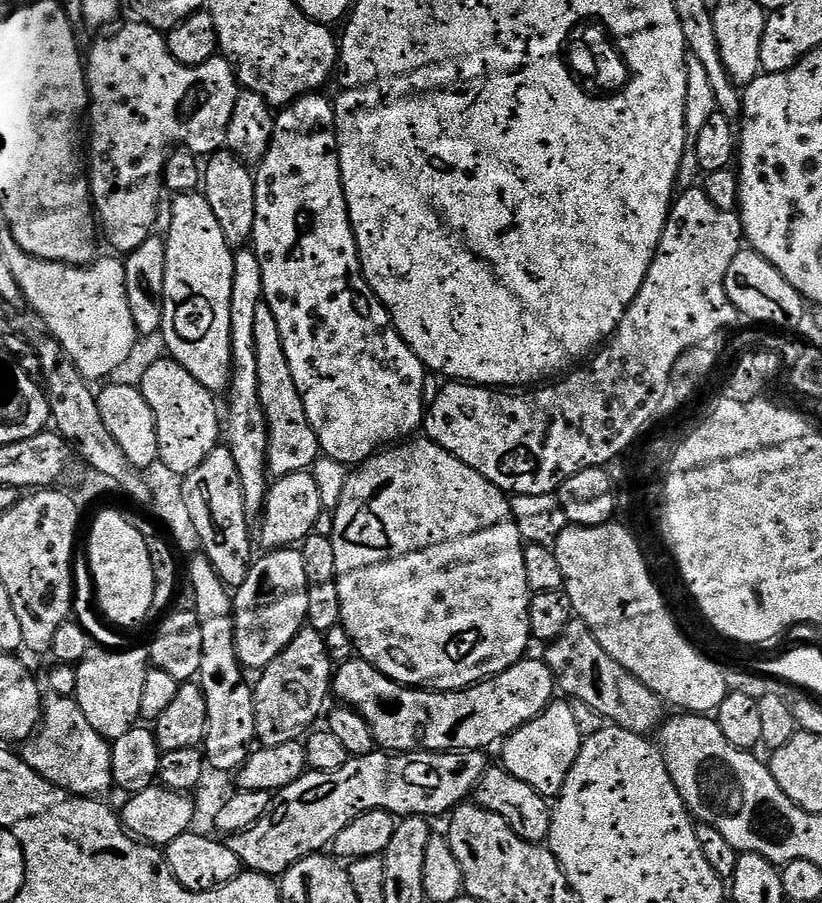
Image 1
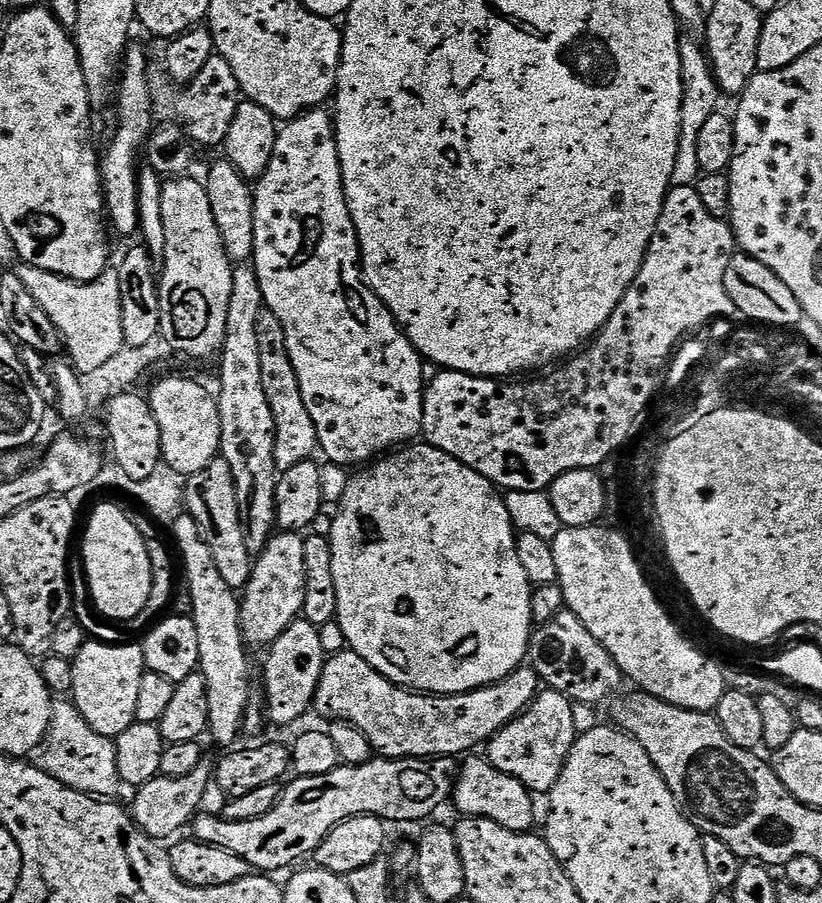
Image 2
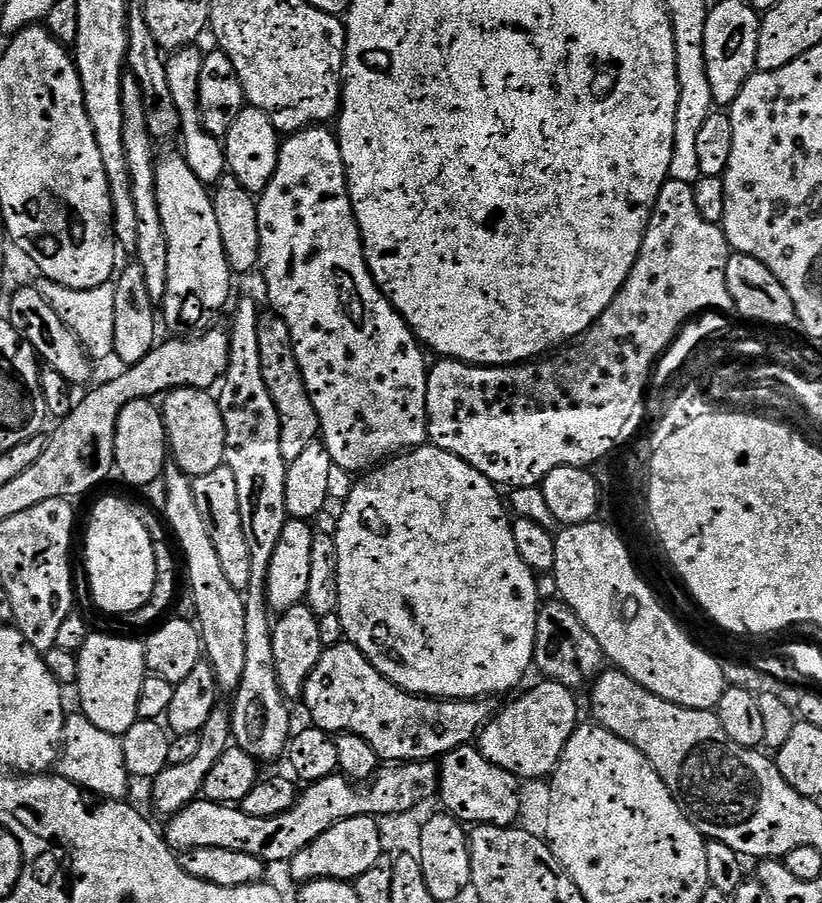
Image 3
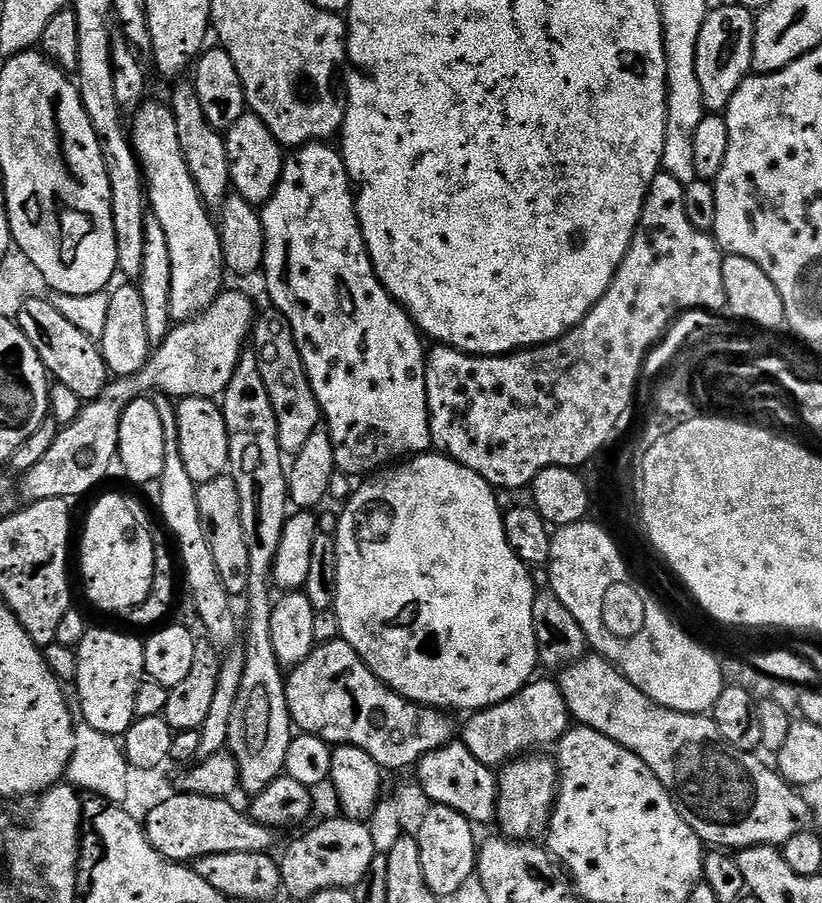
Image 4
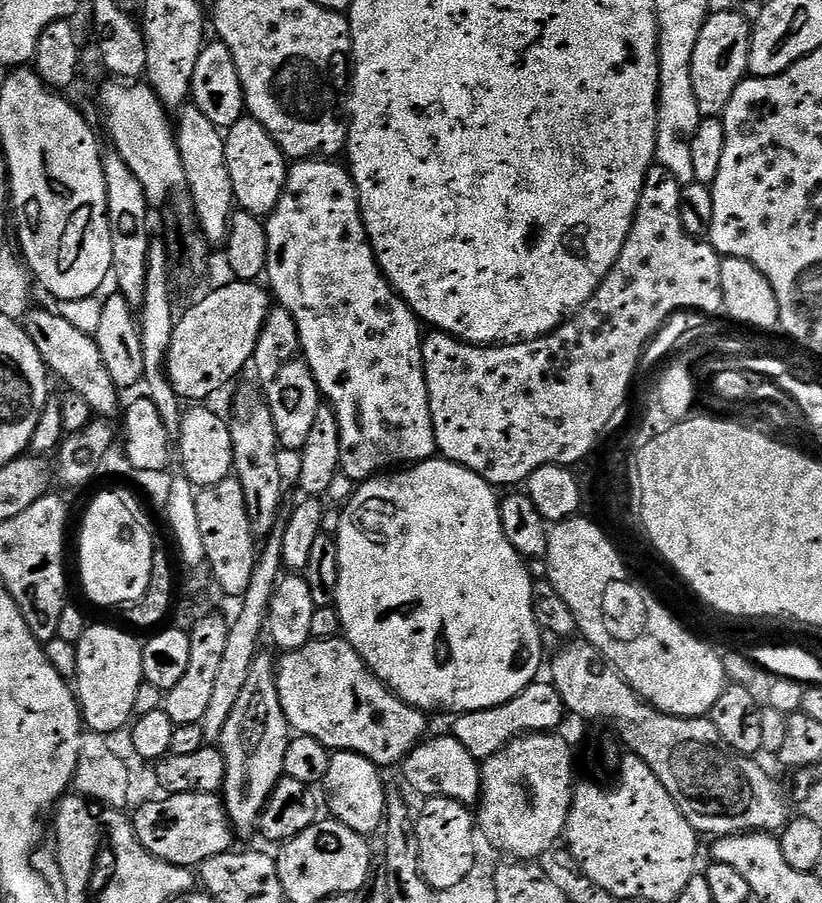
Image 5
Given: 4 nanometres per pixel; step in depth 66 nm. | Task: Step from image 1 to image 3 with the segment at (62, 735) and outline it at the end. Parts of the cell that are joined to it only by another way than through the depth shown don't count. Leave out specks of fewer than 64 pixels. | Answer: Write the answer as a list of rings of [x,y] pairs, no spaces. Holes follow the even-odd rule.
[[[82,714],[75,715],[69,715],[66,720],[62,755],[58,760],[59,775],[66,777],[70,782],[74,782],[85,793],[97,792],[100,798],[105,801],[124,800],[129,795],[130,777],[126,770],[126,758],[122,754],[121,737],[106,734],[106,730],[98,730],[98,726],[94,726]]]

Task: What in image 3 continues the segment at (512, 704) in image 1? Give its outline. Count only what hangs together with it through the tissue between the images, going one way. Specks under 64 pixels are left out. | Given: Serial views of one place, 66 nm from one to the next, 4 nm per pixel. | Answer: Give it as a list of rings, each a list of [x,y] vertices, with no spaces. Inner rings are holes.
[[[350,643],[336,644],[325,648],[318,666],[310,674],[304,687],[302,705],[315,727],[329,734],[347,734],[366,738],[374,746],[376,755],[384,762],[432,762],[443,758],[455,748],[471,745],[479,737],[481,728],[488,723],[490,711],[483,699],[441,700],[418,696],[390,683],[361,652]]]

